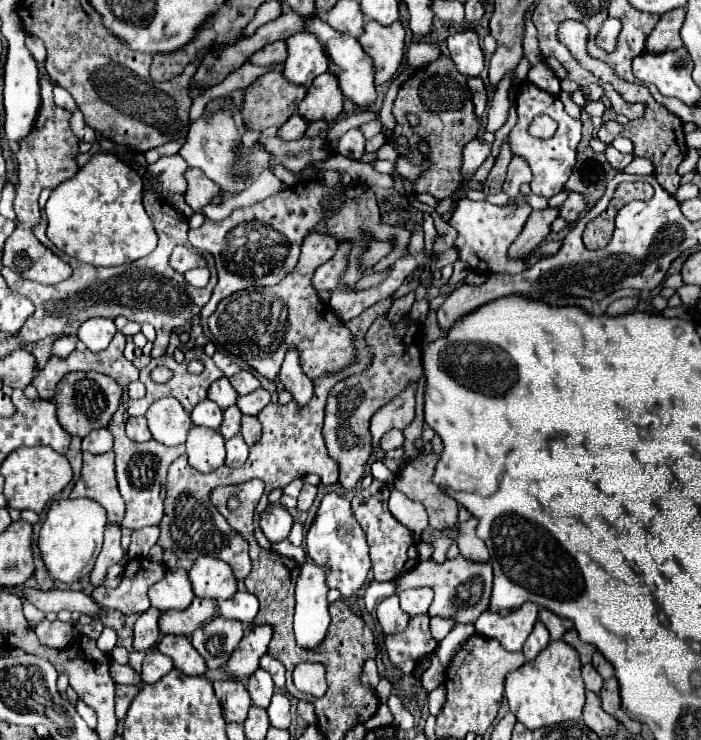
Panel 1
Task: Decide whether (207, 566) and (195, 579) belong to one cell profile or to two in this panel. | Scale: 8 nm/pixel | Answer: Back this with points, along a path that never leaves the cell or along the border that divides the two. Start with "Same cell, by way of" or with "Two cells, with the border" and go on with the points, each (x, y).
Same cell, by way of (199, 571)

